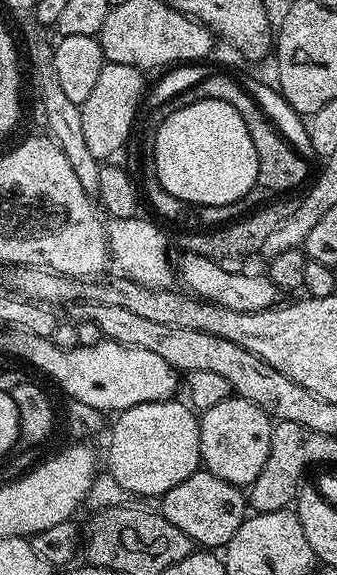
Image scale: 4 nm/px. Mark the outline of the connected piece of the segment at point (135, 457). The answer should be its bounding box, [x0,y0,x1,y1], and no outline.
[105,399,202,498]

